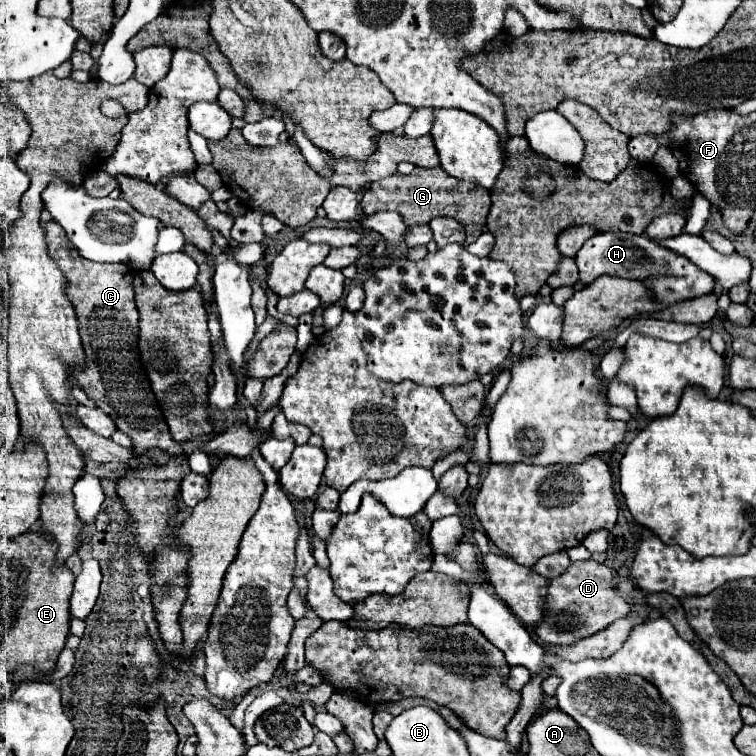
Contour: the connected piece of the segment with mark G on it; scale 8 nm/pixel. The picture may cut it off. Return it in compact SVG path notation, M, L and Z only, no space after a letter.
M415 167L411 175L393 173L381 181L371 183L369 189L363 191L361 209L367 215L379 211L397 211L405 221L409 221L409 225L425 225L433 217L453 217L465 227L467 243L473 243L483 233L487 213L491 209L491 195L487 189L477 187L475 183L453 179L441 167L435 169Z

